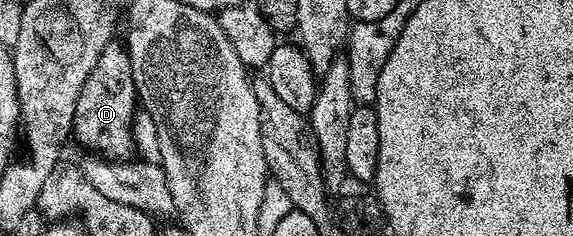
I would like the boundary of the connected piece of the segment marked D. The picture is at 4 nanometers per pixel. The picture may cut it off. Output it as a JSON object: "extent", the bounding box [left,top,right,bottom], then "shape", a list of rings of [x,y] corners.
{"extent":[72,40,138,160],"shape":[[[111,40],[103,48],[95,68],[91,68],[91,76],[87,76],[87,84],[83,84],[83,92],[79,92],[79,100],[75,104],[73,117],[72,137],[77,137],[81,146],[86,146],[86,151],[110,160],[125,160],[130,157],[133,150],[133,134],[129,129],[133,126],[133,106],[138,105],[137,89],[133,83],[133,73],[129,70],[129,51],[120,41]]]}

